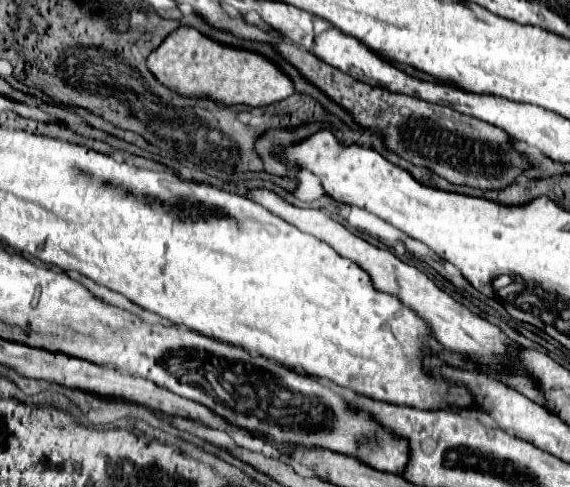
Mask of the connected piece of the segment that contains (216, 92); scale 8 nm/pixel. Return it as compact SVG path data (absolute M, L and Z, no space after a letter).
M180 25L174 33L170 33L164 39L164 43L150 55L148 67L170 89L176 89L178 93L188 95L188 97L210 97L210 99L224 103L224 105L242 103L242 105L250 105L250 107L264 107L264 105L282 101L294 93L292 79L276 63L272 63L268 57L264 57L256 51L238 49L238 47L218 43L190 25Z

